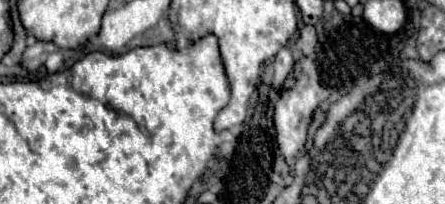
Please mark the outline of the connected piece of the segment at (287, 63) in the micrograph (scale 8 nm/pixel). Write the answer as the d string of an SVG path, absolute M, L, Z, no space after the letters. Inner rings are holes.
M282 47L278 53L276 53L276 59L274 59L274 79L272 79L272 87L274 89L280 89L282 81L286 79L286 75L292 71L294 67L294 59L292 59L292 53L288 47Z

